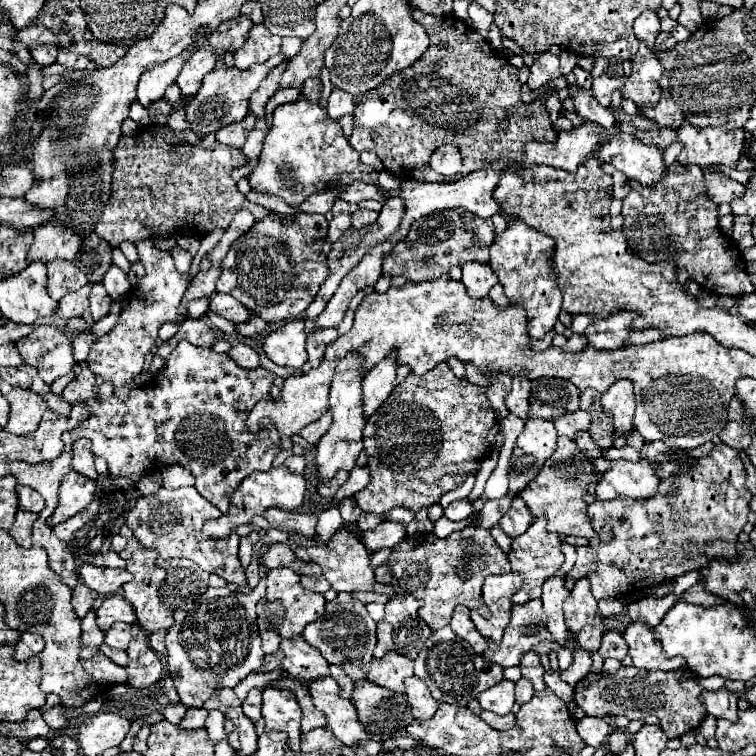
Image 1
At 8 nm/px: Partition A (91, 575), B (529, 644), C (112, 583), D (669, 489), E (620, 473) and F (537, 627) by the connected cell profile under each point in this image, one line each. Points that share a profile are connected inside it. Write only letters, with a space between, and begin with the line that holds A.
A C
B F
D
E

